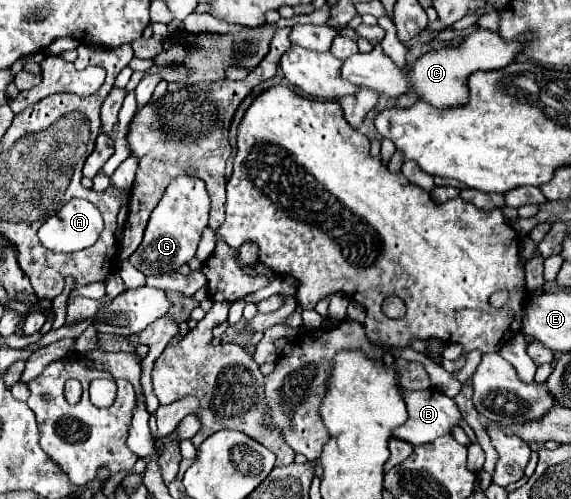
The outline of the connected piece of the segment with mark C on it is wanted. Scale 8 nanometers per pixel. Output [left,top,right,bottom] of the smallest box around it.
[342,27,520,109]

